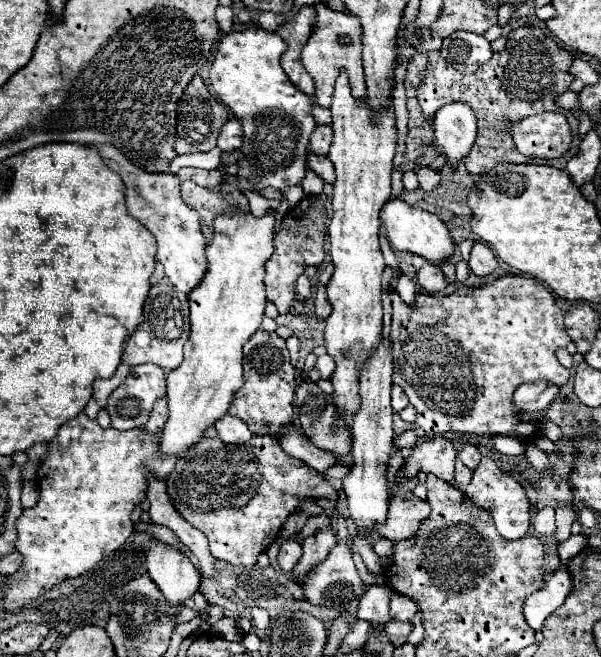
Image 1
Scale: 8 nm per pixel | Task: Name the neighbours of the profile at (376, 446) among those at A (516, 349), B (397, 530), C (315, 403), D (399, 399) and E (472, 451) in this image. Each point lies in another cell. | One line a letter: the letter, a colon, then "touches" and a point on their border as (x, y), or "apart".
A: touches (392, 360)
B: touches (385, 517)
C: touches (351, 436)
D: touches (390, 399)
E: apart

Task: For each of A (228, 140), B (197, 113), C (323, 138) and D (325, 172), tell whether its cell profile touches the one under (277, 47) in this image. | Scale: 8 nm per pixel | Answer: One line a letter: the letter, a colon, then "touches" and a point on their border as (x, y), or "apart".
A: touches (242, 130)
B: touches (219, 98)
C: touches (310, 136)
D: touches (306, 159)

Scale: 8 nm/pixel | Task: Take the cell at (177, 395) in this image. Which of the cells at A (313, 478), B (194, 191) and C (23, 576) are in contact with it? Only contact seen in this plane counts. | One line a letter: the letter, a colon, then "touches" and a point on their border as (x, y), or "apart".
A: touches (191, 448)
B: touches (212, 229)
C: touches (159, 454)

